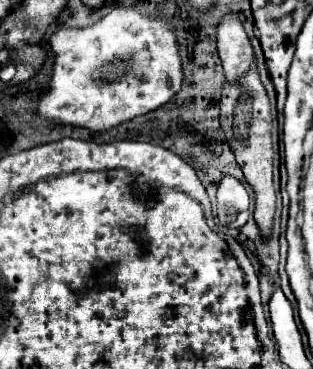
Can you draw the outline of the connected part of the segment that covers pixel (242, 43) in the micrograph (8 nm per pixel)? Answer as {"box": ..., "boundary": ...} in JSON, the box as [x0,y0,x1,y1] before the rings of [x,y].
{"box":[218,17,254,83],"boundary":[[[224,17],[224,21],[218,25],[218,55],[230,83],[244,77],[254,61],[248,35],[236,17]]]}

